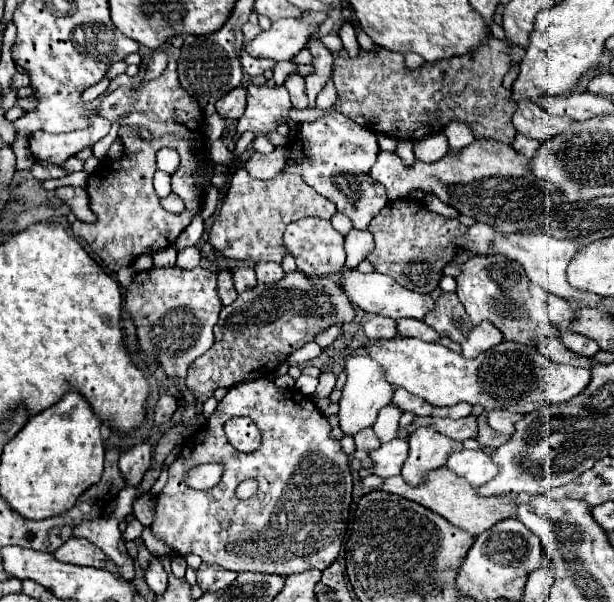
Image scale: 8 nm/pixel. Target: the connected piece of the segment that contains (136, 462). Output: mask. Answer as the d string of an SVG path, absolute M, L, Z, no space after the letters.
M141 440L139 444L121 450L119 468L121 468L127 484L139 484L141 482L143 474L149 470L151 454L153 454L153 446L147 440Z

